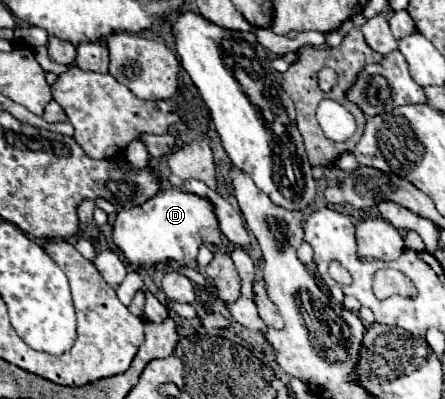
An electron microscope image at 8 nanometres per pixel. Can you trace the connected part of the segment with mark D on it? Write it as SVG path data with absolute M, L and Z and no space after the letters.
M164 189L146 203L120 211L114 221L112 241L122 251L126 263L134 269L152 269L158 263L192 263L202 243L208 247L222 245L222 233L214 215L214 207L198 195L184 193L180 189Z

